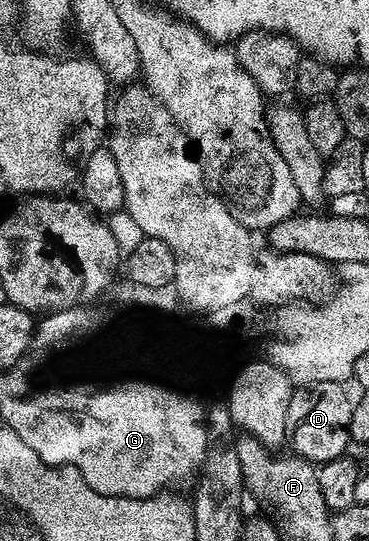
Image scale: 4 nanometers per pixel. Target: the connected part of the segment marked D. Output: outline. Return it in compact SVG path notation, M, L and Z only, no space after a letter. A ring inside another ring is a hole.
M325 381L324 383L312 383L311 385L299 385L295 388L290 406L288 407L288 419L286 420L286 432L288 434L288 445L297 456L311 463L325 463L336 460L347 452L346 445L351 444L350 420L352 419L352 397L346 394L347 386L336 381Z

